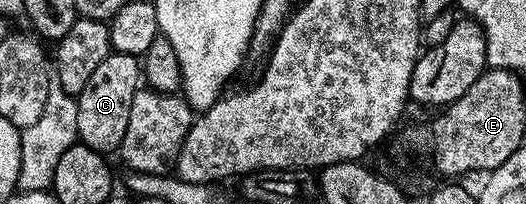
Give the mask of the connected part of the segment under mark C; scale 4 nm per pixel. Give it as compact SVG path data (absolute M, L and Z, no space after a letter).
M110 52L103 60L97 71L85 83L85 87L77 94L79 110L77 111L78 140L88 149L94 149L100 155L114 154L120 143L125 139L125 131L129 127L129 107L133 107L133 95L141 87L141 61L140 58L124 53Z

